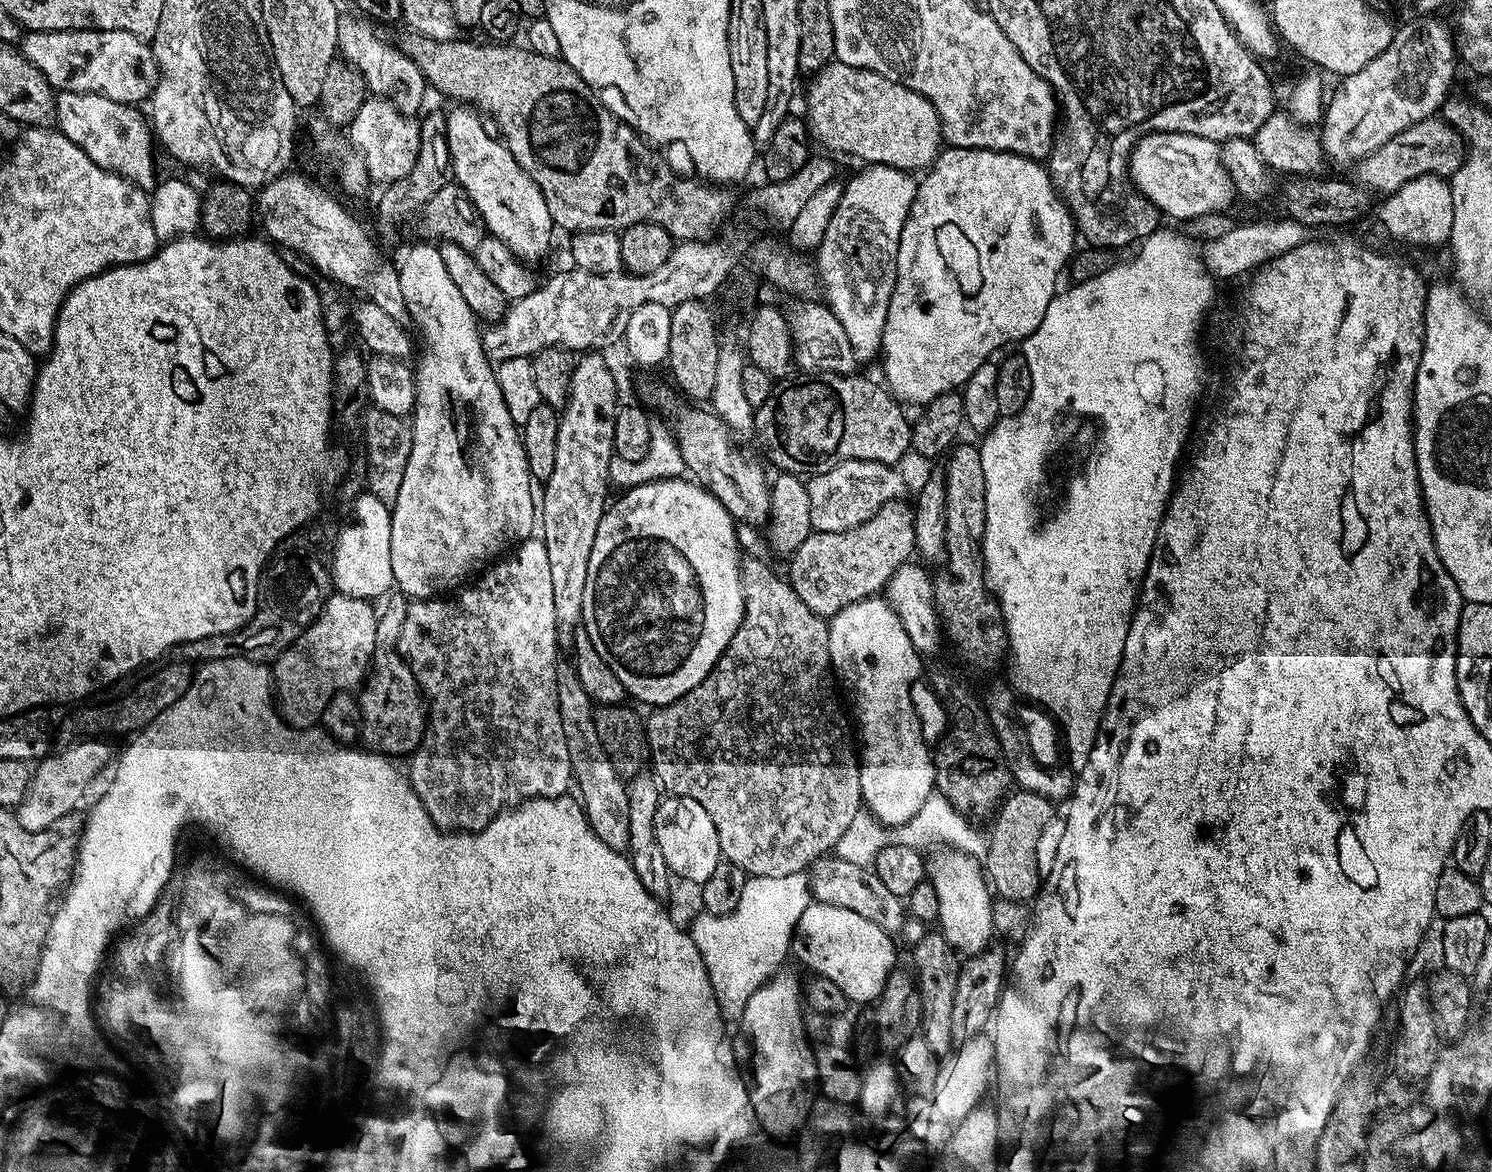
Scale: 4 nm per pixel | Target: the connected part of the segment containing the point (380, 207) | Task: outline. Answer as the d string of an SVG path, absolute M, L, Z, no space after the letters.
M432 112L428 117L420 120L420 145L418 146L418 158L414 162L414 167L406 178L398 178L398 182L387 185L380 196L380 201L376 204L376 230L381 245L392 244L396 240L396 227L404 224L408 219L423 212L424 207L442 190L442 186L450 183L452 176L452 159L450 150L446 142L446 126L444 125L445 113Z

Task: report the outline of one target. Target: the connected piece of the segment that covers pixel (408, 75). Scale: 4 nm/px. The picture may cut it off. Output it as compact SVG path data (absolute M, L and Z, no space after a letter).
M352 14L356 16L341 15L338 22L338 42L336 47L339 55L348 63L354 65L364 76L365 82L368 83L369 93L373 97L389 100L399 112L404 112L408 116L415 117L416 111L424 104L424 92L426 93L426 81L424 75L418 70L418 66L414 66L414 62L410 62L410 58L406 58L406 54L402 54L395 43L383 40L382 37L376 36L377 25L373 21L365 18L360 14Z

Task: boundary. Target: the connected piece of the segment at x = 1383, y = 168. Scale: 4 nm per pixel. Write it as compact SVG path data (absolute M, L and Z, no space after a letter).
M1440 118L1423 120L1390 138L1355 165L1355 183L1372 194L1391 194L1419 176L1451 177L1466 155L1466 144L1453 125Z

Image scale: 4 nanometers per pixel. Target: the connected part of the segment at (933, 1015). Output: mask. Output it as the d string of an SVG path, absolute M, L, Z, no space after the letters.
M939 930L926 933L912 948L911 967L914 969L916 989L922 1004L919 1035L930 1045L930 1050L934 1050L934 1054L941 1058L947 1057L954 1048L950 1034L950 1013L954 1006L954 989L958 986L961 963L956 949L950 946L948 939Z

